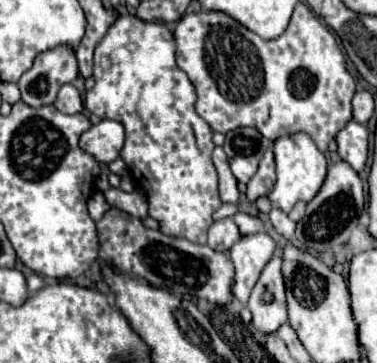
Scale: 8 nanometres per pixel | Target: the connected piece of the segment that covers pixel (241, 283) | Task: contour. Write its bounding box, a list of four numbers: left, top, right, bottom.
[230,231,276,303]

